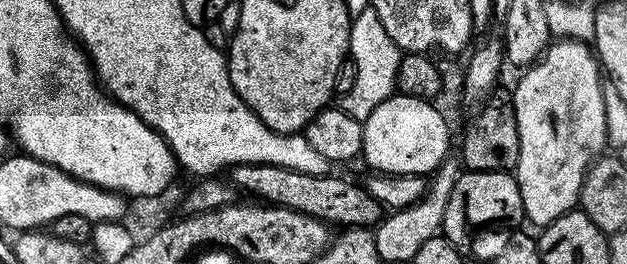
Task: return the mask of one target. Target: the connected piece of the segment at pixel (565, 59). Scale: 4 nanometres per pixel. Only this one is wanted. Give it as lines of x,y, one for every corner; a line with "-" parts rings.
562,38
554,43
519,75
522,77
514,88
514,96
512,95
516,126
520,134
520,158
516,169
520,198
524,198
526,220
538,224
537,226
550,224
578,204
587,168
601,153
598,151
607,147
608,124
604,116
602,120
603,81
600,79
600,65
591,45
580,44
582,42
576,38

